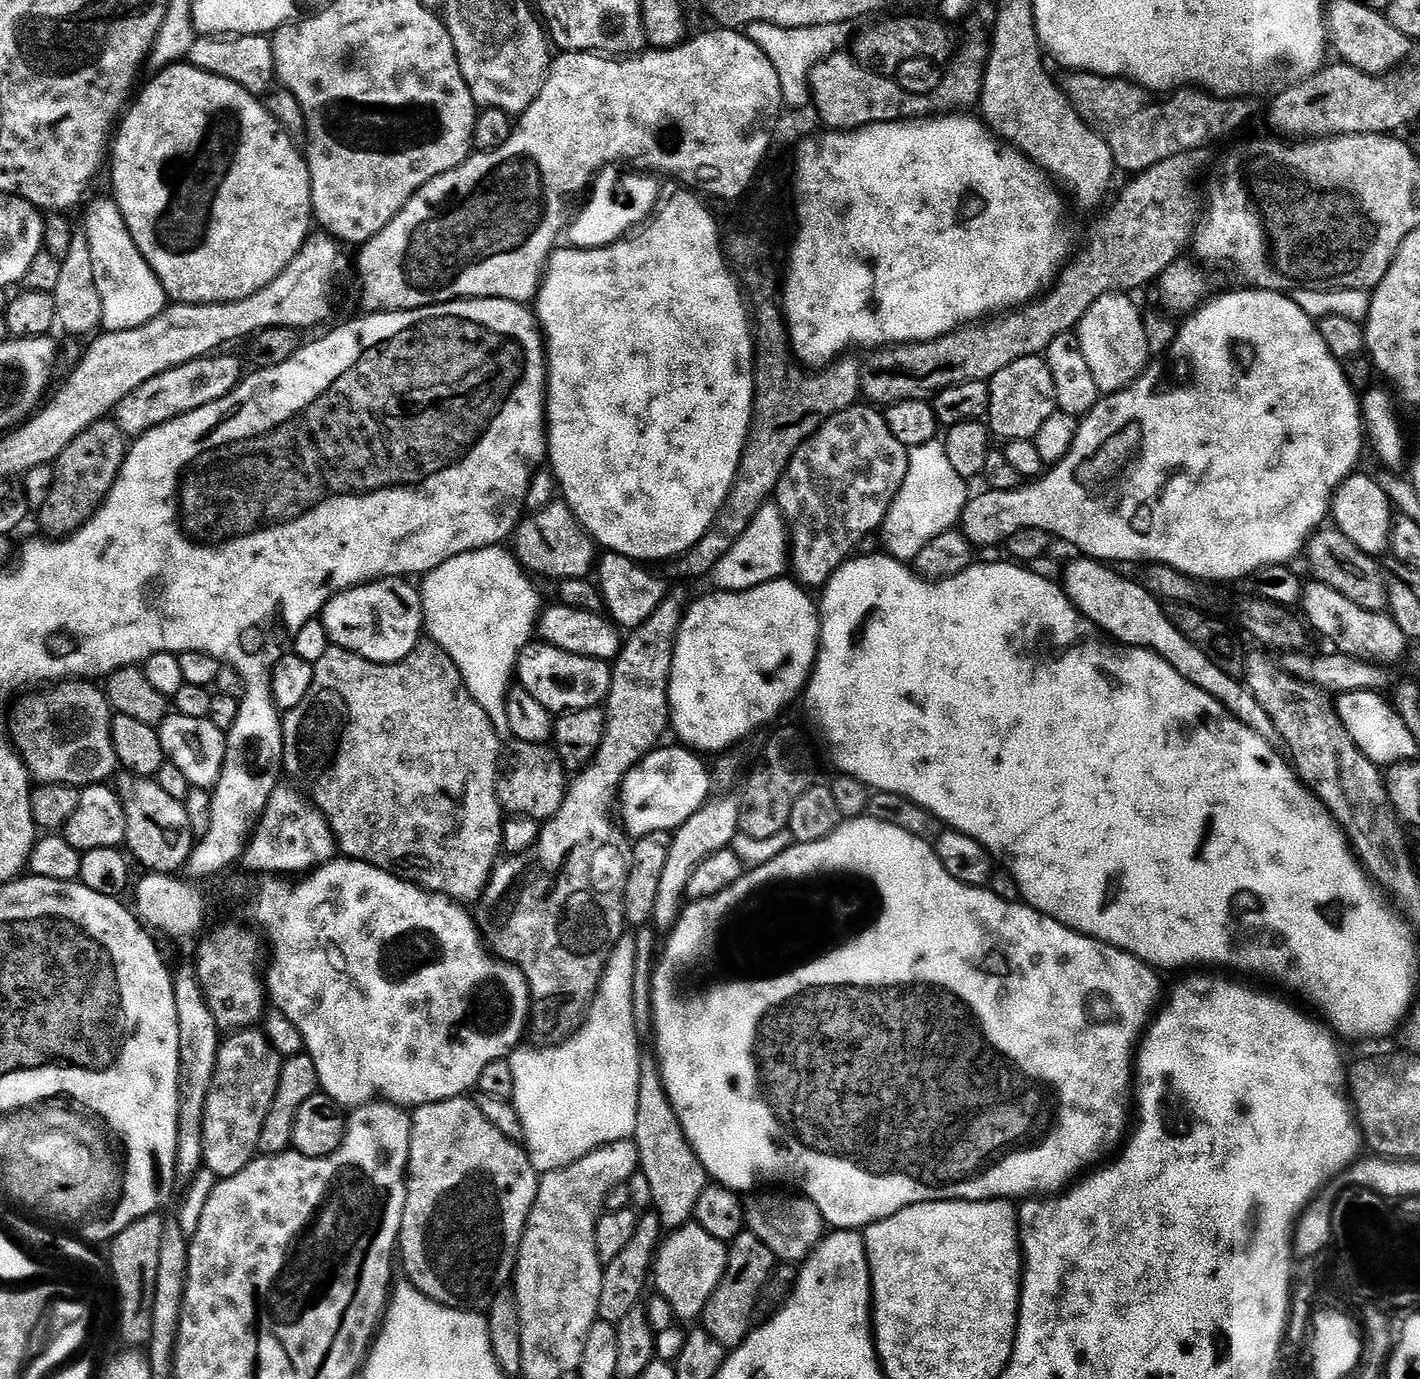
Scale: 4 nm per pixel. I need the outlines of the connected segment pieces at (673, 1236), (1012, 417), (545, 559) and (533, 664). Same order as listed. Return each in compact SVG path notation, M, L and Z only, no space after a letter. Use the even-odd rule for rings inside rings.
M695 1222L684 1224L680 1228L673 1228L663 1237L654 1261L654 1288L660 1291L660 1296L684 1320L703 1317L706 1302L710 1302L710 1294L722 1282L724 1271L728 1268L728 1244L714 1238L714 1234L706 1234L702 1226Z
M1041 355L1016 359L1010 366L1003 368L998 379L990 380L988 385L986 415L988 414L989 420L986 422L991 433L995 437L996 435L1002 437L1003 441L1021 439L1020 426L1029 428L1024 432L1027 439L1035 439L1036 430L1042 428L1045 416L1053 414L1056 410L1053 376L1050 374L1047 359ZM1000 382L1002 393L1000 393Z
M553 502L528 515L514 529L514 555L523 569L540 576L553 576L556 580L576 580L593 571L598 560L597 545L567 504Z
M532 642L521 649L514 676L519 687L524 688L534 702L542 702L547 712L553 714L600 708L607 701L612 685L612 669L605 661L570 654L543 642Z

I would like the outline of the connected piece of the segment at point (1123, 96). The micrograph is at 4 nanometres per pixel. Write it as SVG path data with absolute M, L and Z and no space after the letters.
M1068 70L1063 74L1065 76L1059 77L1058 84L1071 102L1072 109L1101 136L1106 146L1110 146L1115 167L1125 168L1128 174L1139 174L1147 168L1157 168L1162 162L1175 156L1203 149L1207 140L1220 140L1223 136L1230 135L1256 112L1248 98L1214 96L1195 86L1178 88L1171 94L1159 96L1149 92L1141 84L1133 84L1128 78L1099 76L1093 72L1075 70Z

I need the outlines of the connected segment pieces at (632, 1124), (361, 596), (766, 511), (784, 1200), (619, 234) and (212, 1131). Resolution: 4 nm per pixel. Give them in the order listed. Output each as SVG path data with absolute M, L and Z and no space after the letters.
M628 938L617 940L615 948L612 949L612 956L608 959L608 965L604 968L603 978L600 979L600 988L583 1017L579 1029L556 1043L560 1044L554 1045L553 1048L540 1048L537 1052L532 1048L526 1049L525 1052L517 1050L510 1057L513 1070L513 1094L510 1097L510 1102L516 1108L518 1118L524 1127L523 1143L526 1145L528 1157L532 1159L532 1165L536 1167L537 1173L540 1174L570 1166L576 1160L582 1159L586 1154L590 1154L604 1144L629 1139L636 1131L642 1053L640 1053L640 1040L636 1037L636 948L628 941Z
M404 578L369 580L328 599L322 619L329 641L375 664L397 664L409 656L425 631L421 593Z
M769 502L758 510L747 530L732 544L732 549L720 559L710 573L715 587L722 592L745 592L771 580L779 580L790 568L790 537L784 518L775 503Z
M768 1192L765 1196L753 1195L751 1197L753 1200L749 1199L746 1204L746 1228L758 1238L762 1238L762 1242L766 1242L766 1246L770 1246L770 1250L776 1255L777 1261L789 1260L790 1263L799 1265L807 1260L812 1255L812 1251L820 1245L820 1241L826 1235L826 1225L818 1206L814 1206L814 1202L810 1202L807 1196L803 1194L795 1195L783 1196L780 1192Z
M612 166L601 171L591 181L584 209L577 216L575 213L574 219L566 228L566 240L568 236L567 243L571 247L605 248L608 244L615 244L637 226L643 225L655 213L662 200L659 184L661 181L644 170L624 171L628 172L619 172L616 166Z
M237 1030L227 1037L221 1043L218 1050L218 1062L214 1070L214 1078L210 1086L210 1094L206 1098L206 1110L204 1111L204 1163L203 1167L211 1172L217 1178L227 1178L238 1174L238 1170L242 1170L249 1162L257 1155L257 1148L259 1146L259 1134L263 1130L263 1113L258 1112L258 1100L270 1098L274 1095L275 1085L278 1084L280 1078L280 1070L282 1065L282 1058L272 1049L272 1044L268 1041L268 1037L260 1030Z

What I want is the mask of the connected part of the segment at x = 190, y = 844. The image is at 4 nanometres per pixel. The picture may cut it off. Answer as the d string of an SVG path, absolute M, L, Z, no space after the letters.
M124 774L119 777L119 780L120 801L126 810L126 848L130 853L131 859L137 865L140 863L144 870L148 872L179 873L187 865L188 857L192 855L194 847L194 837L190 830L188 815L184 809L184 801L176 801L166 794L156 778Z

